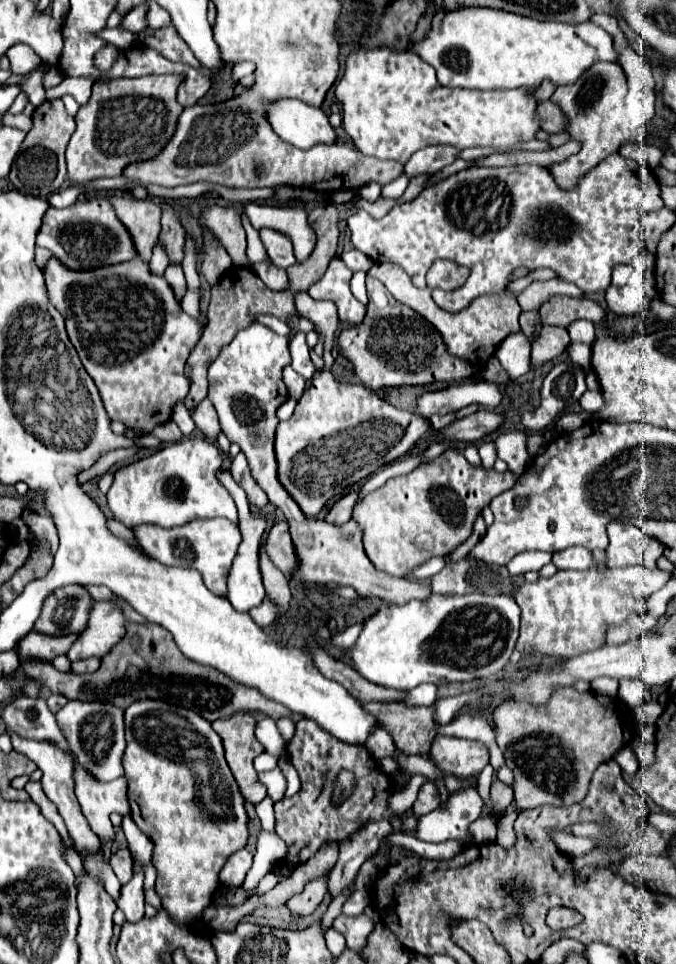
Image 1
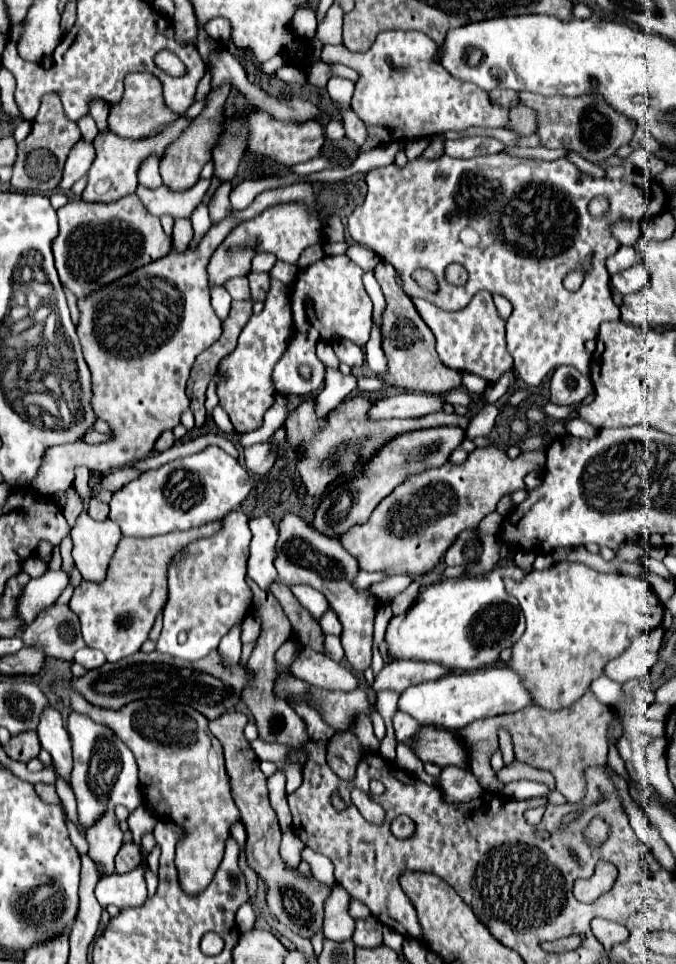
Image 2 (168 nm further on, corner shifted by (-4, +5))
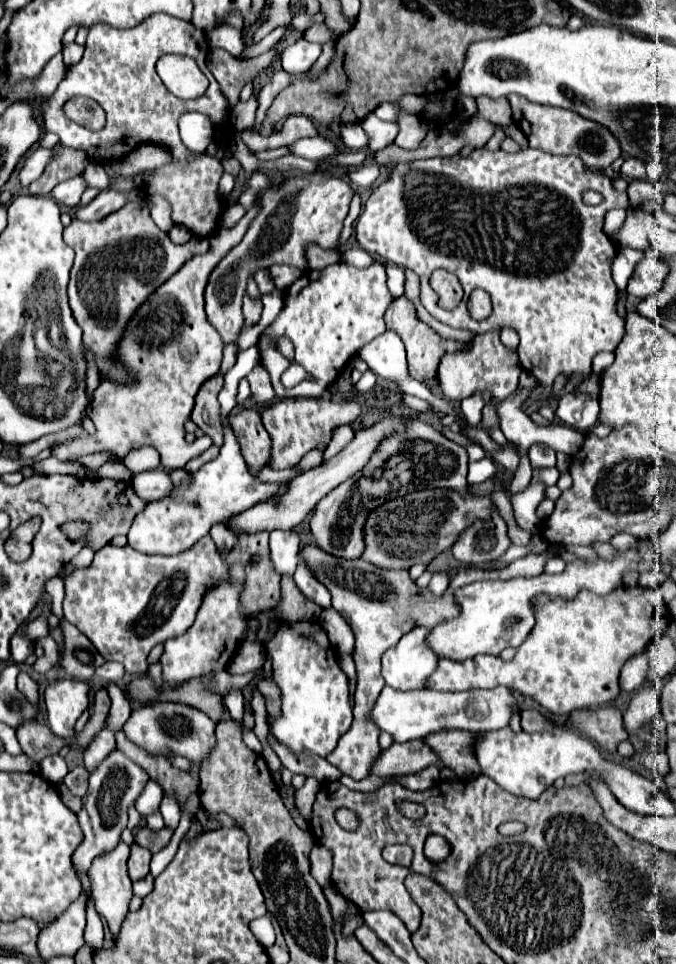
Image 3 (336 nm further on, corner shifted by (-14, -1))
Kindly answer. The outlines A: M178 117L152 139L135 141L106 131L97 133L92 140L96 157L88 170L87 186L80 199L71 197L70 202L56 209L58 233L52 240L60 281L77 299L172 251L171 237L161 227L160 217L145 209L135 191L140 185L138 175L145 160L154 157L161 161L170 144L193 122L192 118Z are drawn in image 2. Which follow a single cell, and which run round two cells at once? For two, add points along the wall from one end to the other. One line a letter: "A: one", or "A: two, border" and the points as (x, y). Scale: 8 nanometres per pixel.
A: two, border (134, 194), (127, 194), (115, 201), (108, 202), (80, 199)

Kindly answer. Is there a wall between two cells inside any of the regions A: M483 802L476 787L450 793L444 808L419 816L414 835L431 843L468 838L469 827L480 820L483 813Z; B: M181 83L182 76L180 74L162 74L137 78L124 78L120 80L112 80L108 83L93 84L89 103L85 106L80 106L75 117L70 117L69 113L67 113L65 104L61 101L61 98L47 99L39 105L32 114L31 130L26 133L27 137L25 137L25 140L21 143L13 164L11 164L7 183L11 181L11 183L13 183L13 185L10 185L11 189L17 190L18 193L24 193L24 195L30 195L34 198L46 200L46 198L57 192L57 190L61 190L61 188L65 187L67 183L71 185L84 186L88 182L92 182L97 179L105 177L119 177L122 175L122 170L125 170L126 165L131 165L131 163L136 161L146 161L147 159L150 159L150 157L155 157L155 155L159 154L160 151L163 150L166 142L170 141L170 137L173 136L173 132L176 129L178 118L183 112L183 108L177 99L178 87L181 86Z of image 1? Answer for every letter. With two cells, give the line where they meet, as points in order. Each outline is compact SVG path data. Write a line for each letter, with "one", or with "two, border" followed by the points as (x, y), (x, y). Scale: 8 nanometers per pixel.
A: one
B: two, border (74, 117), (75, 128), (65, 148), (67, 182)

